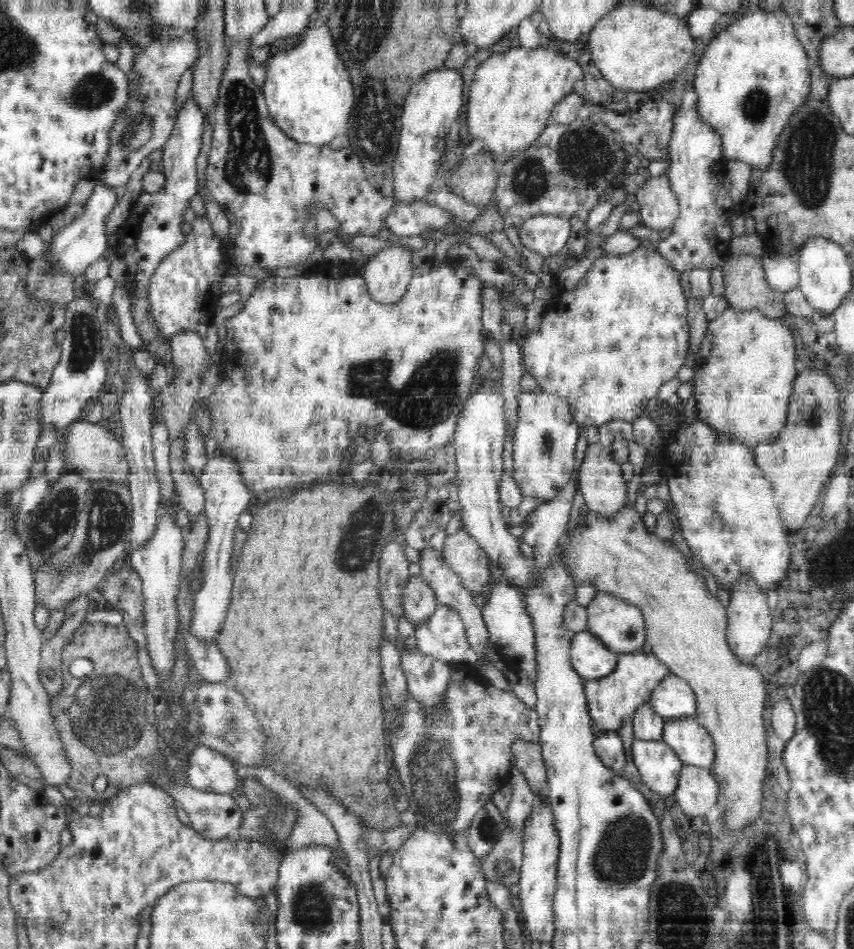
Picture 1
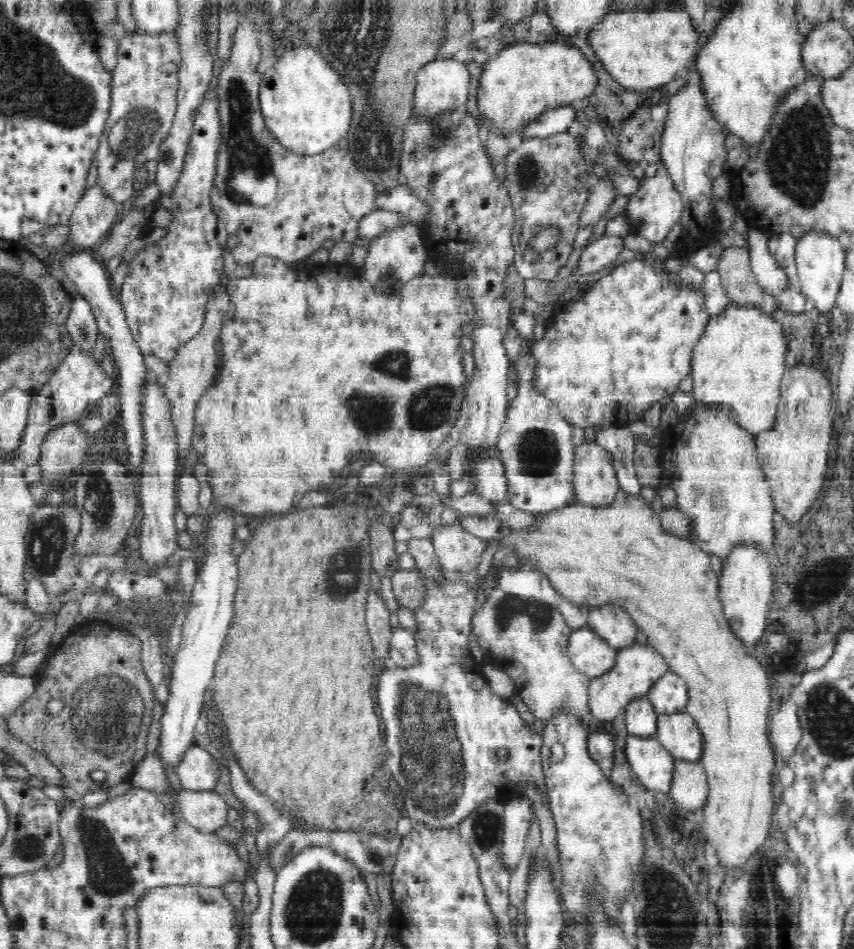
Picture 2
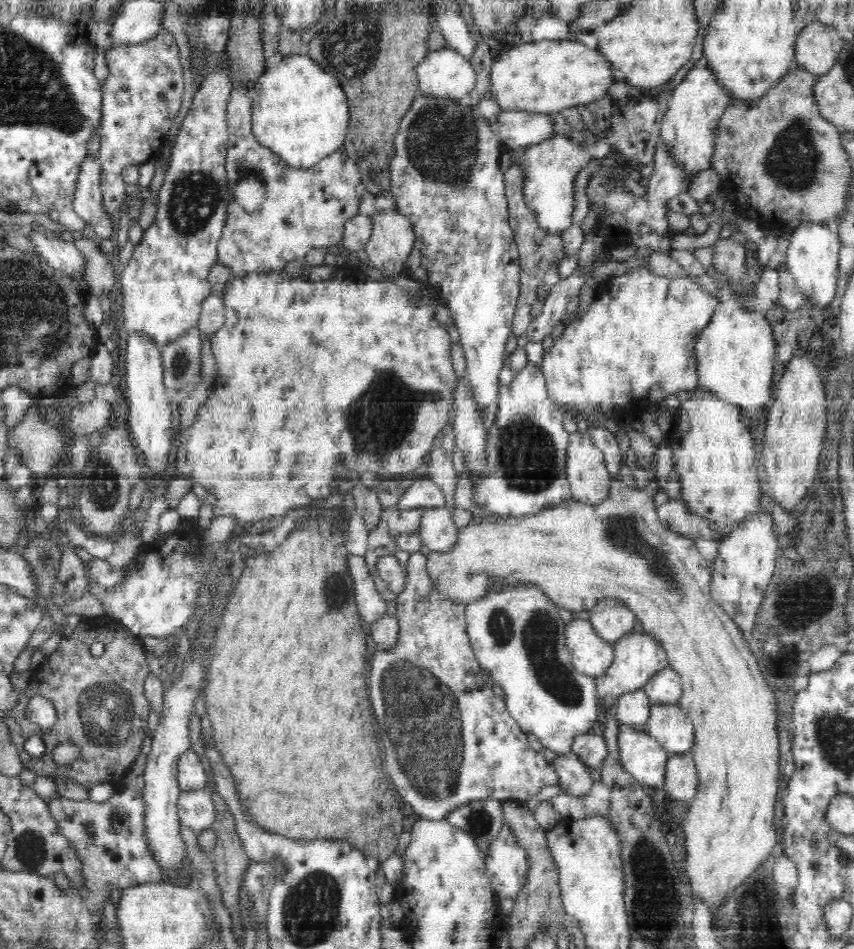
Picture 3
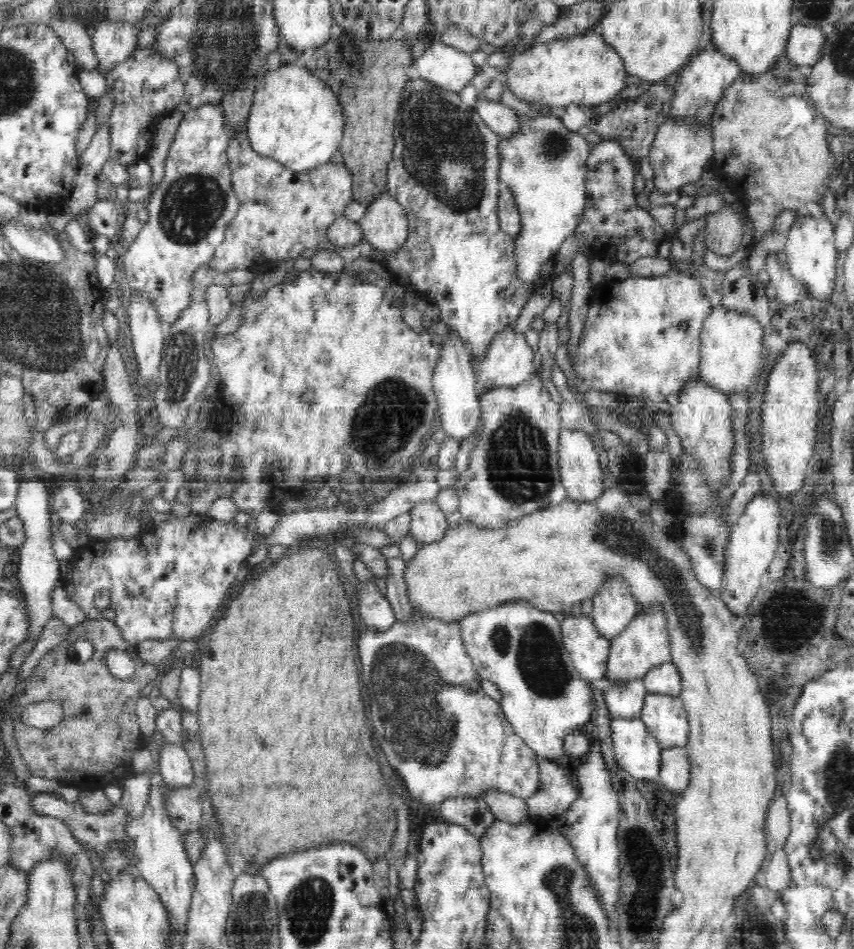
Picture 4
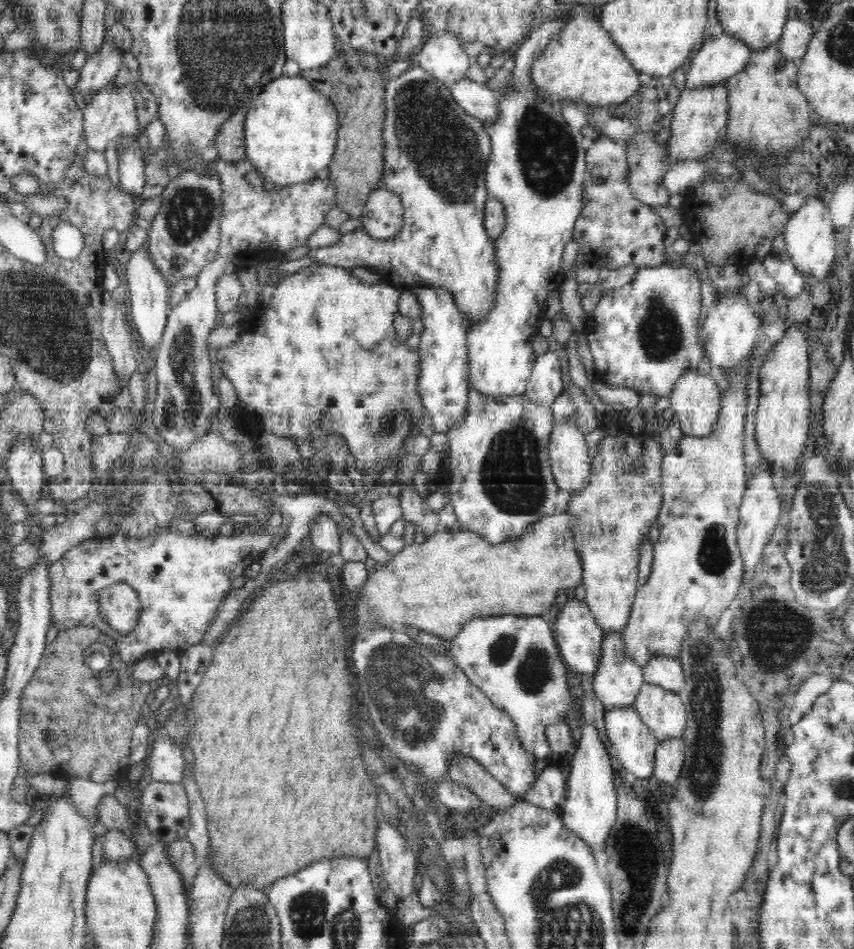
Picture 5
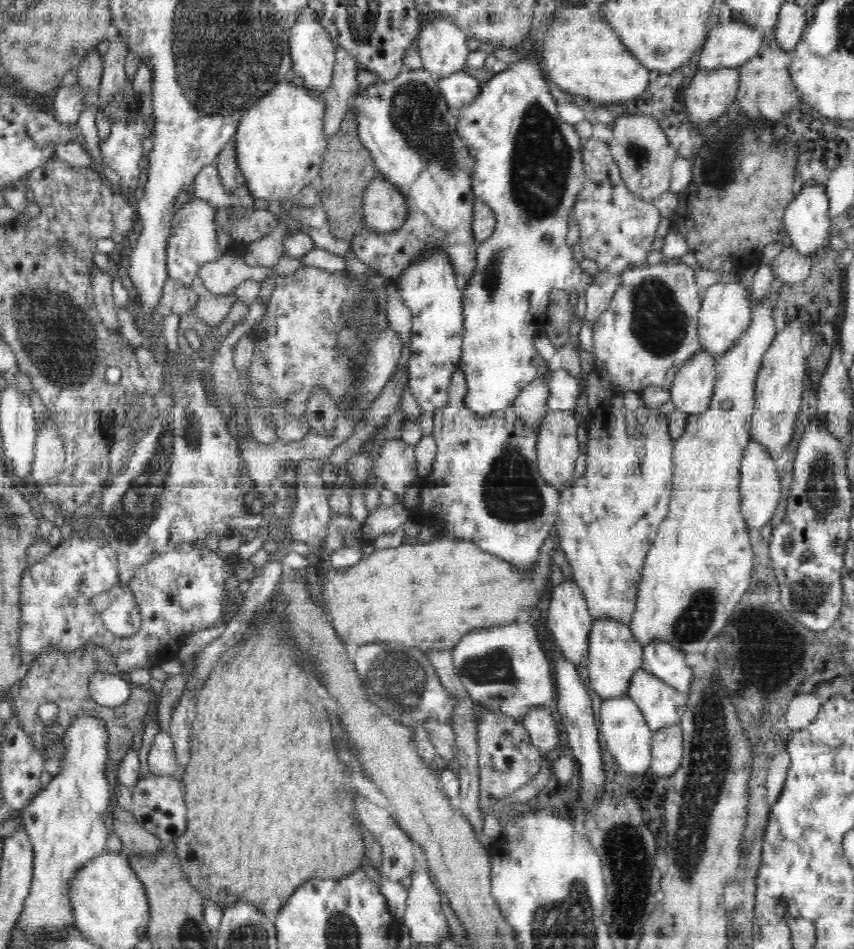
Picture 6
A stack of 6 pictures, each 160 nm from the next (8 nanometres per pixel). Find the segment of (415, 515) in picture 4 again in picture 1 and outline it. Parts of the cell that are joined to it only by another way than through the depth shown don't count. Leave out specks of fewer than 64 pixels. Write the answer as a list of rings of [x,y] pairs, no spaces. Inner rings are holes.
[[[463,529],[450,534],[444,541],[442,558],[454,571],[472,596],[487,596],[496,584],[491,582],[489,559],[474,537]]]

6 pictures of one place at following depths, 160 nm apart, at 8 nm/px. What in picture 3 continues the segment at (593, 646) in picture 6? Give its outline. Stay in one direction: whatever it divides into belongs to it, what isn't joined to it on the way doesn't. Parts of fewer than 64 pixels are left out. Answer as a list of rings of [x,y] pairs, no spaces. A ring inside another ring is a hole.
[[[638,689],[616,698],[613,703],[616,718],[622,725],[643,730],[650,716],[651,702],[643,689]]]

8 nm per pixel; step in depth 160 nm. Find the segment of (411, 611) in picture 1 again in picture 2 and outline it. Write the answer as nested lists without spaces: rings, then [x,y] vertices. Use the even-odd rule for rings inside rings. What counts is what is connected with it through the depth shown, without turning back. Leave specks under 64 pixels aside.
[[[398,568],[390,576],[390,580],[400,606],[413,612],[422,601],[425,601],[428,590],[425,590],[424,578],[418,570],[408,571]]]

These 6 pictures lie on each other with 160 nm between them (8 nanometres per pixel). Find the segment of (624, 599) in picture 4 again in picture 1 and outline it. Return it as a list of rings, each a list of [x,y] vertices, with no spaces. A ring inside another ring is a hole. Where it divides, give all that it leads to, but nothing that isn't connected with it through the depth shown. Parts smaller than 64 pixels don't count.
[[[598,591],[588,603],[587,608],[587,631],[596,637],[608,650],[615,653],[637,653],[641,651],[646,641],[646,632],[642,610],[632,602],[626,602],[617,595]]]

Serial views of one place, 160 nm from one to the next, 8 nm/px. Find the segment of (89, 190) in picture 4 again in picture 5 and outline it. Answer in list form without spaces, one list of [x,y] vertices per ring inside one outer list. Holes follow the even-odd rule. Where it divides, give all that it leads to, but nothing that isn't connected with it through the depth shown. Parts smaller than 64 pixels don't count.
[[[114,82],[99,89],[95,97],[85,106],[83,111],[83,134],[91,150],[104,152],[106,147],[113,144],[115,139],[122,134],[131,134],[132,137],[140,136],[140,124],[134,103],[134,94],[130,93],[130,84],[117,88]]]

